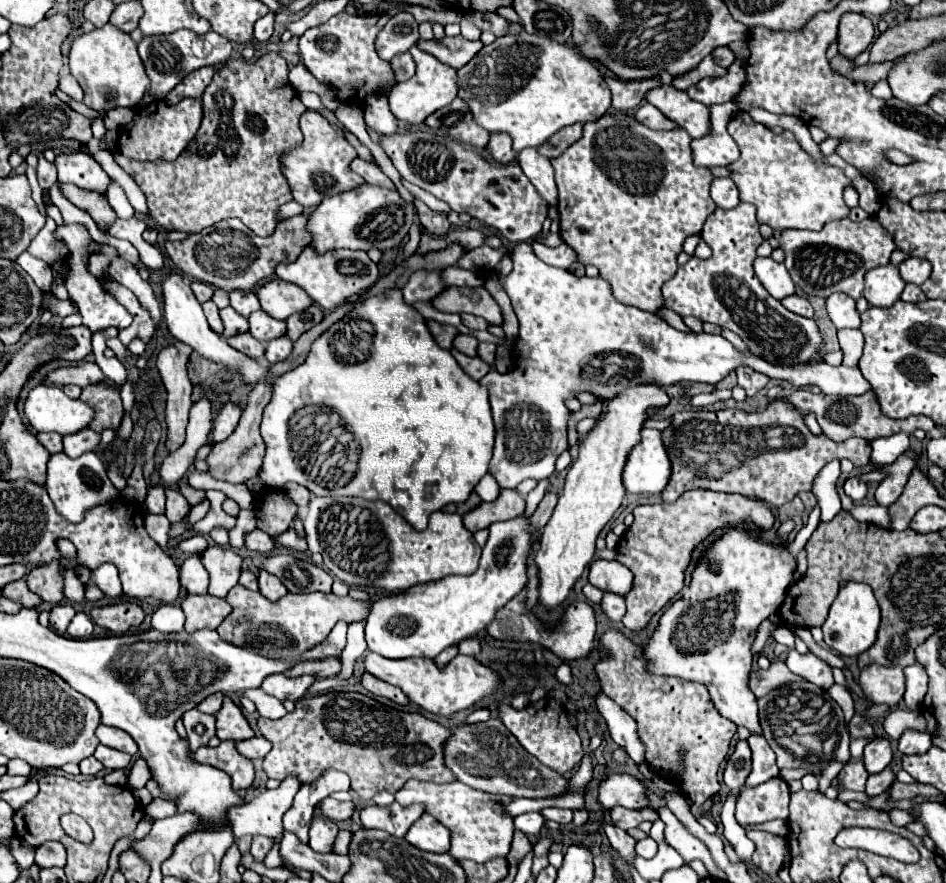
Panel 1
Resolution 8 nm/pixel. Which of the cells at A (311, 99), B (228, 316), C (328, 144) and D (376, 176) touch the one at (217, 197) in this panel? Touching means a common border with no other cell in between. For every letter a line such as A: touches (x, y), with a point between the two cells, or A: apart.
A: touches (301, 101)
B: apart
C: touches (285, 150)
D: apart

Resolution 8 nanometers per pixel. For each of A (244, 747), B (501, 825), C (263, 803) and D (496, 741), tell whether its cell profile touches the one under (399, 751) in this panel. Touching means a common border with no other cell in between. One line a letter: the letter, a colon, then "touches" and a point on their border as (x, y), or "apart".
A: touches (270, 742)
B: touches (424, 780)
C: touches (293, 775)
D: touches (444, 757)

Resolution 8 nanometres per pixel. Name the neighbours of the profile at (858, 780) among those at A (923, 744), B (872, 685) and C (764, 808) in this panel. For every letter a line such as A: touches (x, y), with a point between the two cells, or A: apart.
A: apart
B: apart
C: apart

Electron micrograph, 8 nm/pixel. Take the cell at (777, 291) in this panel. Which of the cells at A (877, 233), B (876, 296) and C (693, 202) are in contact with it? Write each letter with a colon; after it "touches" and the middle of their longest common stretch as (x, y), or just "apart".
A: touches (789, 274)
B: apart
C: apart

